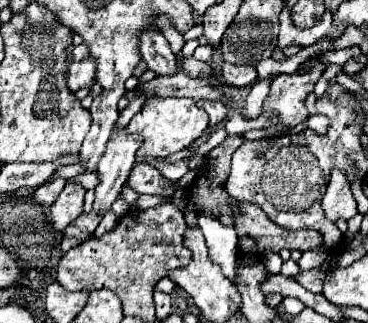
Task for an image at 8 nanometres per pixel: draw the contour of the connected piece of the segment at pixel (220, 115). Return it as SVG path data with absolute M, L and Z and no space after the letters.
M204 101L204 103L196 103L198 107L202 107L208 115L210 115L210 127L218 125L220 121L224 121L228 117L228 109L222 103L212 103L212 101Z

